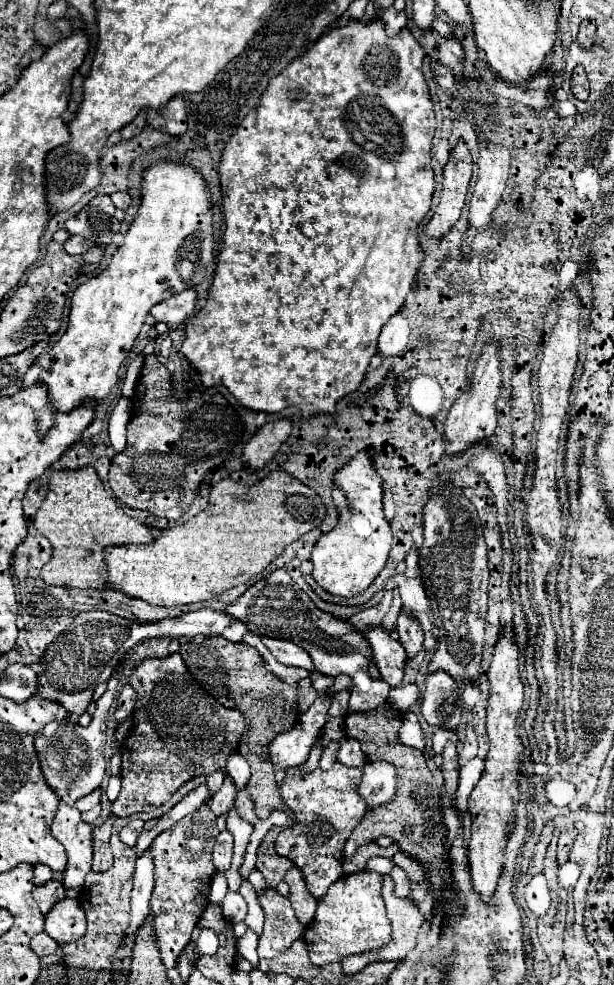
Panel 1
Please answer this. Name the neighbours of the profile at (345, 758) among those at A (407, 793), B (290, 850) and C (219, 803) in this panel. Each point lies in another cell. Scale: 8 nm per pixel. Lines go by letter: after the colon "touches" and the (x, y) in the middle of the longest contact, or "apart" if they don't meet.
A: touches (359, 745)
B: touches (348, 765)
C: apart

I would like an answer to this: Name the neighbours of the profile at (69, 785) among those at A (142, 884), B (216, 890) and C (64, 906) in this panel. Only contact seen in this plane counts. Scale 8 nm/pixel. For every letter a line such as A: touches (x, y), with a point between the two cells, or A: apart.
A: apart
B: apart
C: apart

